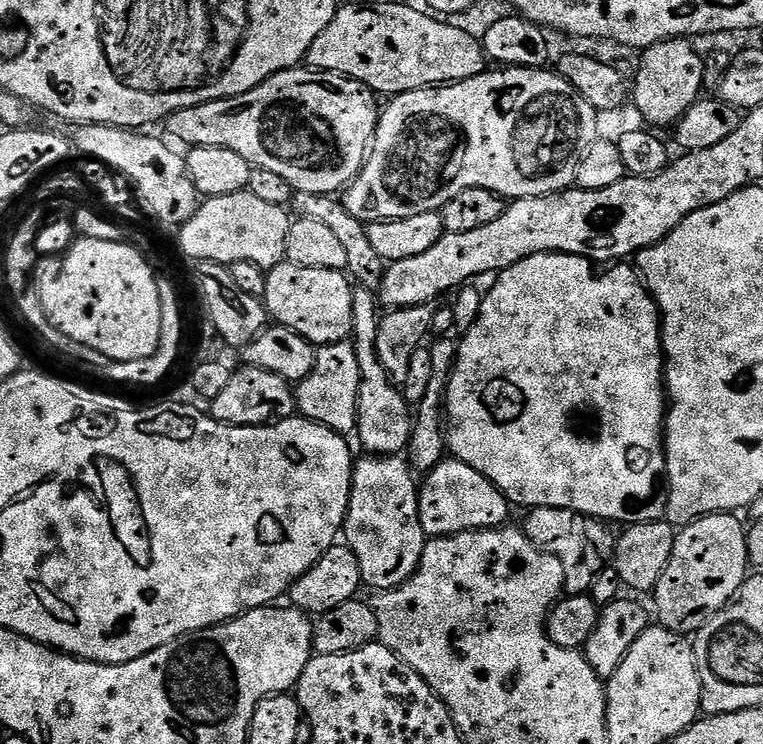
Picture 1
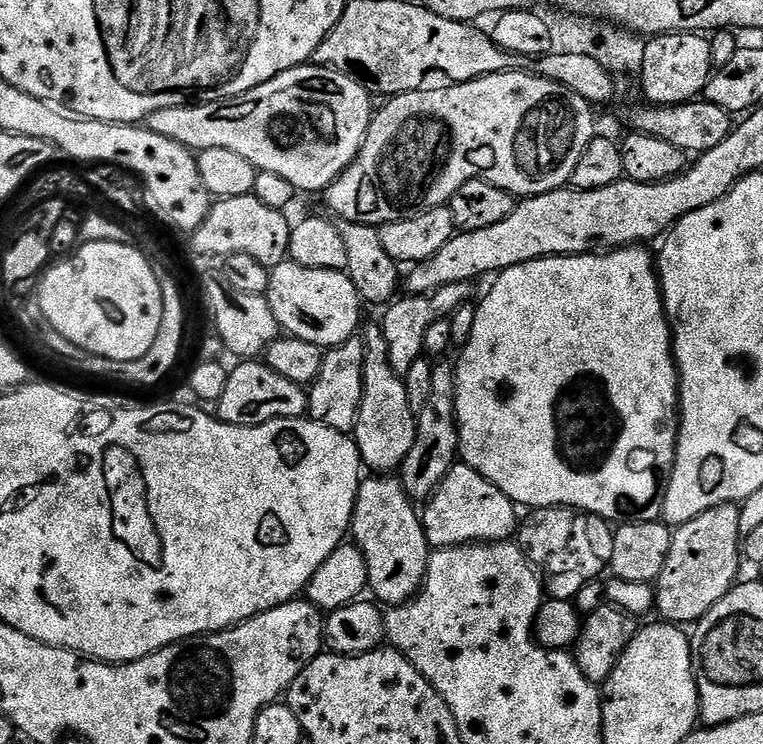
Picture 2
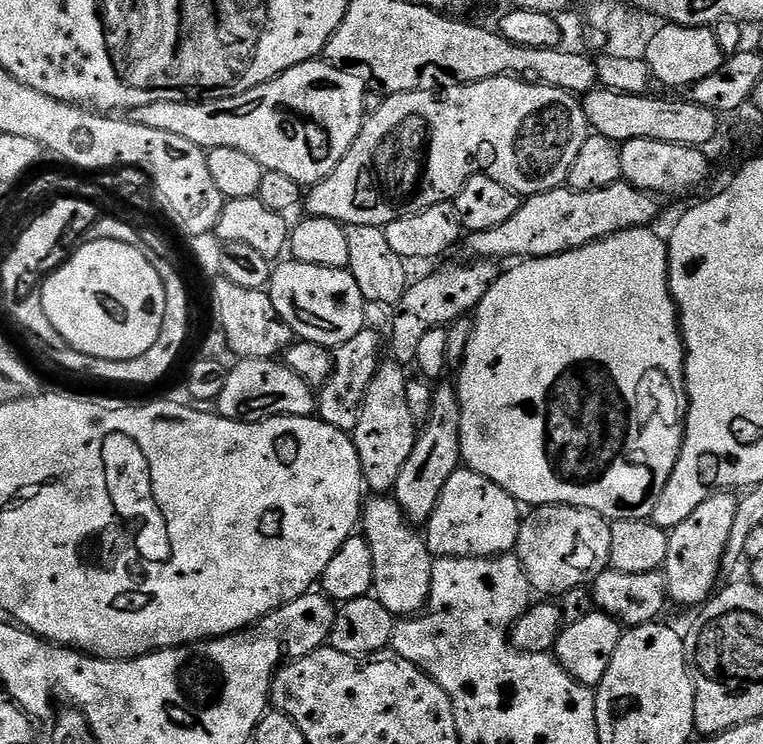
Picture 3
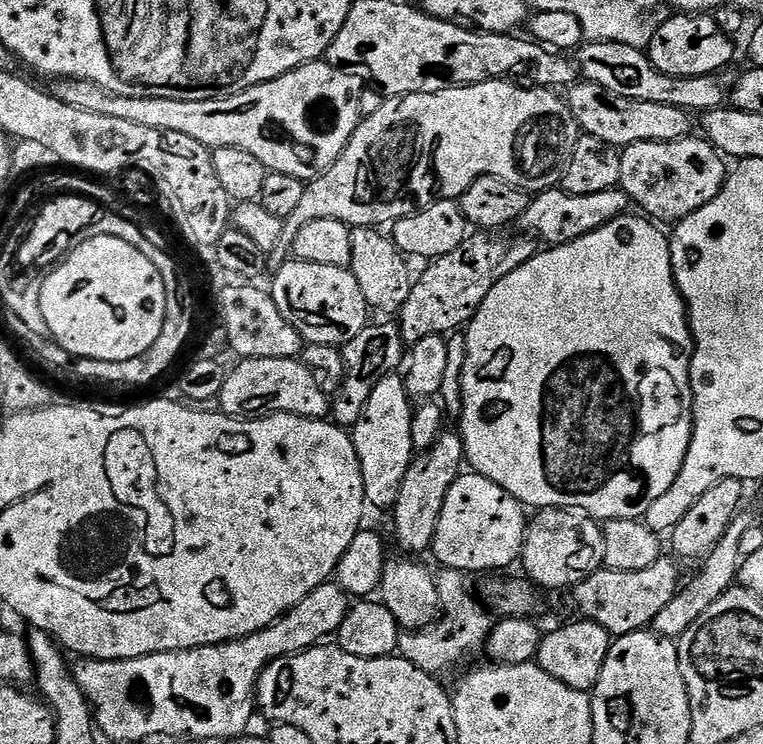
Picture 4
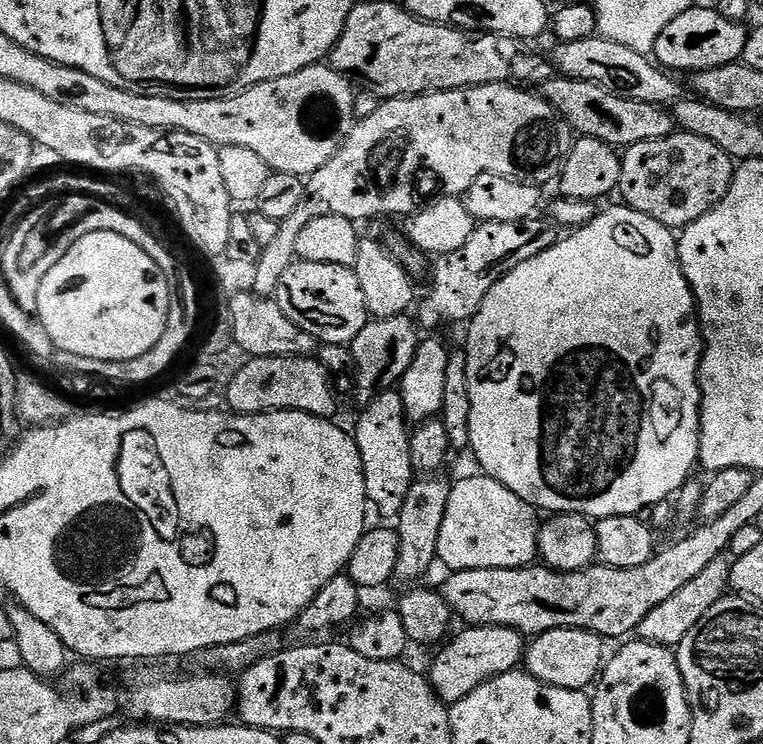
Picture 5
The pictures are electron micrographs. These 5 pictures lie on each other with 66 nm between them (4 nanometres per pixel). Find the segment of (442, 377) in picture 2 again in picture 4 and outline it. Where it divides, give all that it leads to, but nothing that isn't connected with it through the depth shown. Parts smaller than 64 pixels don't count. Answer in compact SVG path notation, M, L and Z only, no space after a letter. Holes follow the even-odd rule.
M445 430L430 446L430 450L419 453L413 459L410 470L406 470L406 478L402 482L402 490L398 494L396 507L391 509L392 524L396 527L396 540L400 543L401 553L425 552L431 549L434 542L434 530L438 530L438 518L442 518L442 506L446 502L446 494L450 486L462 475L460 463L465 463L464 441L455 431Z

